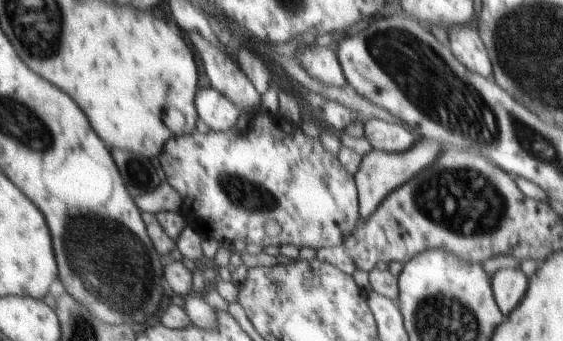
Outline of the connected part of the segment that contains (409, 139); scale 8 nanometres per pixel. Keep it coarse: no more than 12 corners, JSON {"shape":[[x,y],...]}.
{"shape":[[374,118],[364,123],[373,149],[405,152],[415,135],[401,122]]}

